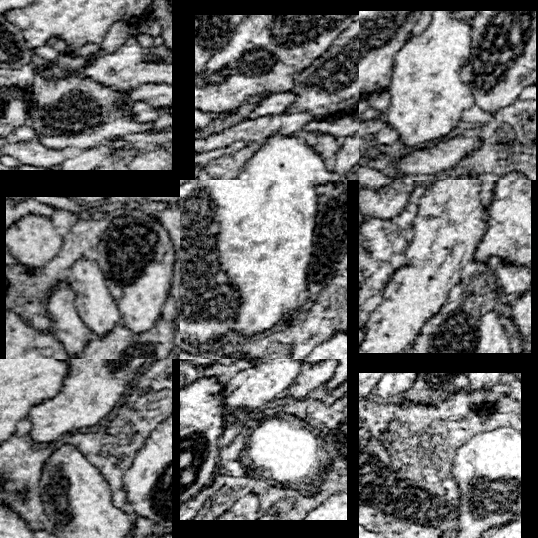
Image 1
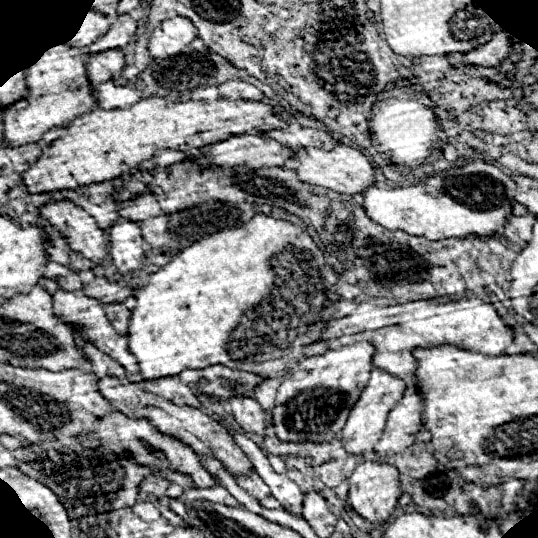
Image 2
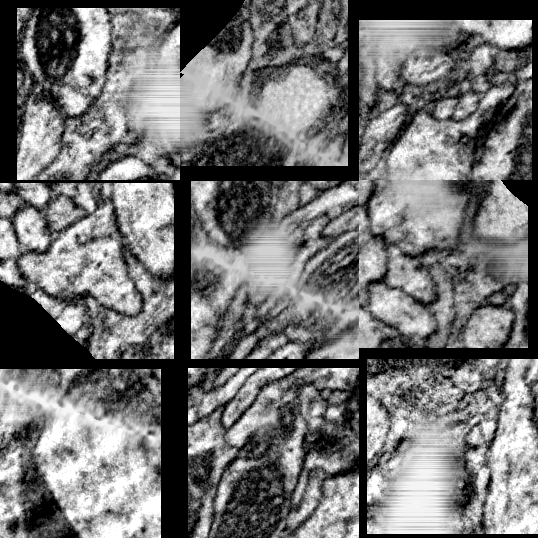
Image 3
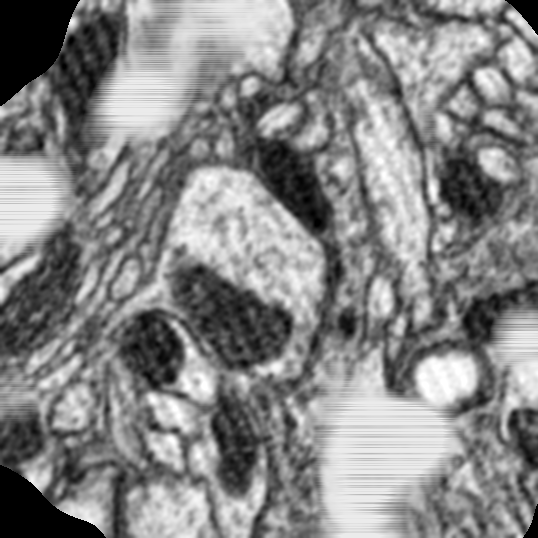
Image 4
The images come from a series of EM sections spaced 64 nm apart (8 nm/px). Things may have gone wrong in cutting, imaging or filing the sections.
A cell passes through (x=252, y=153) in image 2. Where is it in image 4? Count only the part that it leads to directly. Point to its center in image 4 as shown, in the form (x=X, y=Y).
(x=382, y=302)

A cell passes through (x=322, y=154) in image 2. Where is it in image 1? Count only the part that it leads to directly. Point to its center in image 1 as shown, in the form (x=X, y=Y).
(x=250, y=389)

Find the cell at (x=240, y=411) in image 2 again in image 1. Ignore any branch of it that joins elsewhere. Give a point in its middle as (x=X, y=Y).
(x=152, y=164)

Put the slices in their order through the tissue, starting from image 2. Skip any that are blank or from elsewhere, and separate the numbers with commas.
2, 1, 3, 4

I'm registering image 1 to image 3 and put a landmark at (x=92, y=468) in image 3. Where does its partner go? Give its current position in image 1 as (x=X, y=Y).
(x=263, y=259)

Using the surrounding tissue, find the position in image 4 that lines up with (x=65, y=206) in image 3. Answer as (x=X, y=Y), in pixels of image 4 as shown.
(x=457, y=106)

